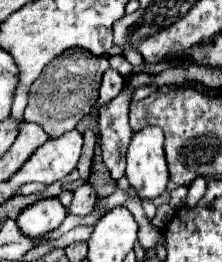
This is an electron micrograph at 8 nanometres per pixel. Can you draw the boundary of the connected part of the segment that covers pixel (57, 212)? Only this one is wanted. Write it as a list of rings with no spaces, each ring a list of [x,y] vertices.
[[[47,198],[25,208],[19,214],[17,224],[21,232],[25,232],[25,236],[37,238],[57,230],[59,224],[65,220],[65,216],[67,216],[67,208],[59,202],[59,198]]]

